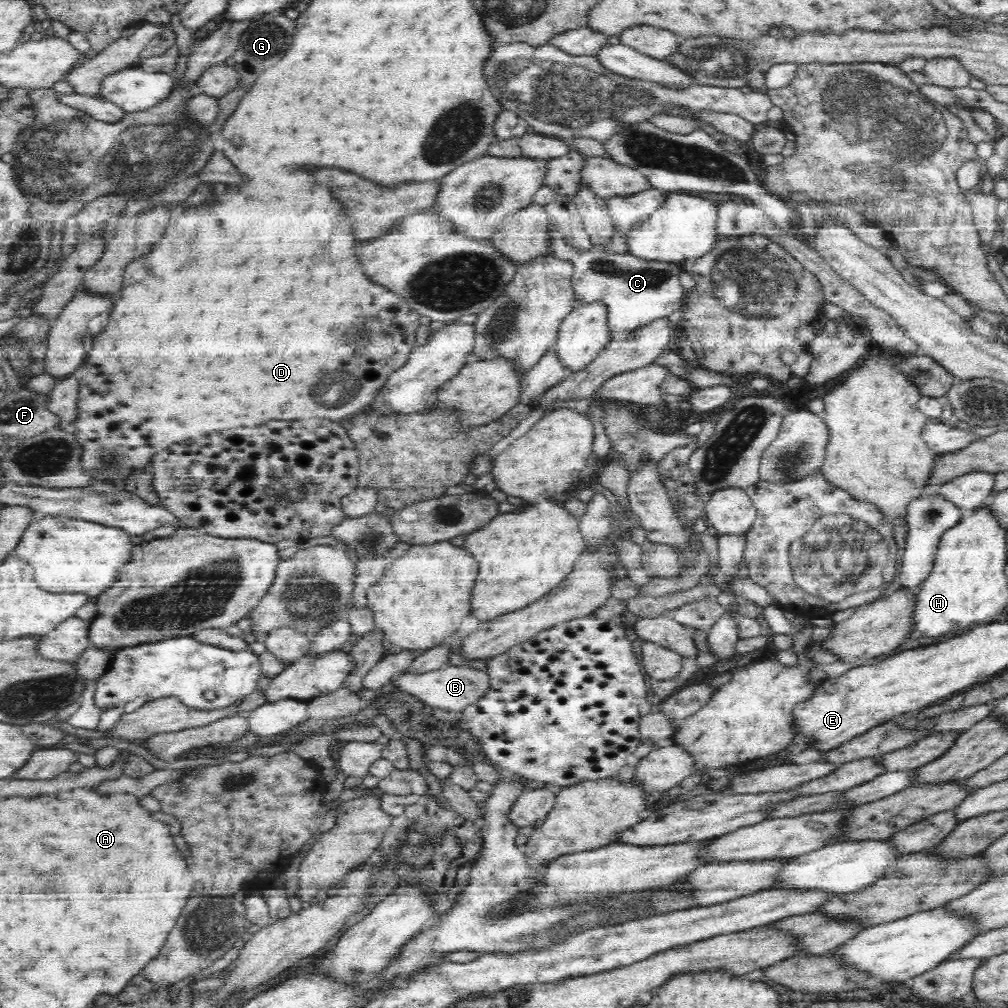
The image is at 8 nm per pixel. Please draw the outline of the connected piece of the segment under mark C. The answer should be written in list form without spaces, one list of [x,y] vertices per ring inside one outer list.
[[[551,218],[545,232],[548,235],[549,254],[572,263],[571,284],[577,306],[605,306],[609,342],[629,341],[648,324],[681,309],[685,288],[678,280],[681,269],[677,264],[646,261],[627,251],[610,252],[600,247],[574,248],[560,230],[559,223]]]

